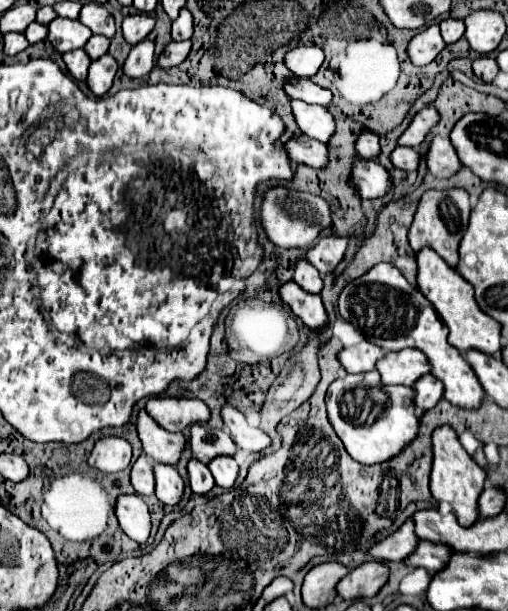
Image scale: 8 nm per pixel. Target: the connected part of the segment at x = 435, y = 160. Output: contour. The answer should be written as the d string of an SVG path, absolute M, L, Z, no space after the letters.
M433 137L427 147L425 161L427 161L427 171L439 179L453 175L461 167L449 137Z

